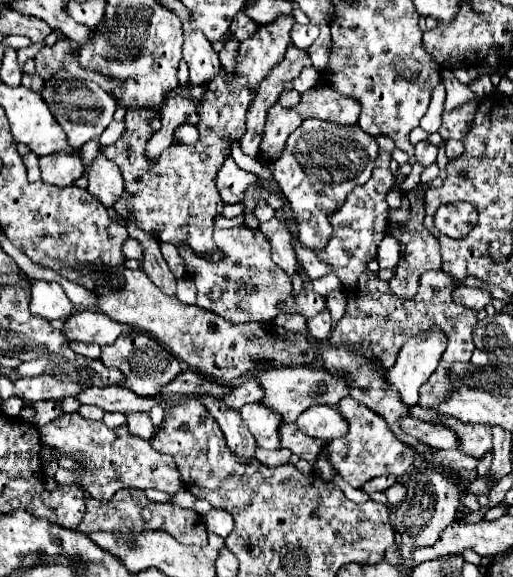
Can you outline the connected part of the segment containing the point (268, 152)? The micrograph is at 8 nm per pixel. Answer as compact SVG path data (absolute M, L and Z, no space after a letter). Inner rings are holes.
M272 105L266 115L264 135L260 143L260 157L270 165L278 159L280 151L284 151L284 143L292 131L300 127L300 123L308 119L298 113L298 109L284 109L282 105Z

